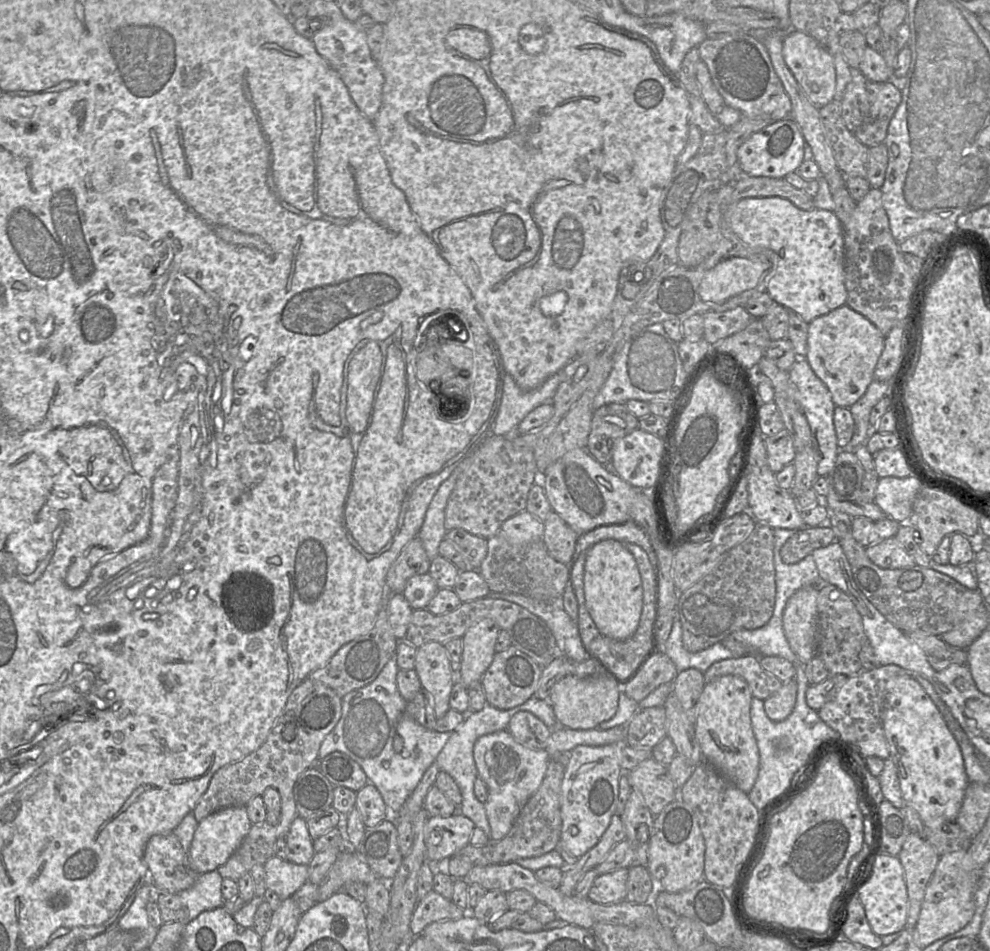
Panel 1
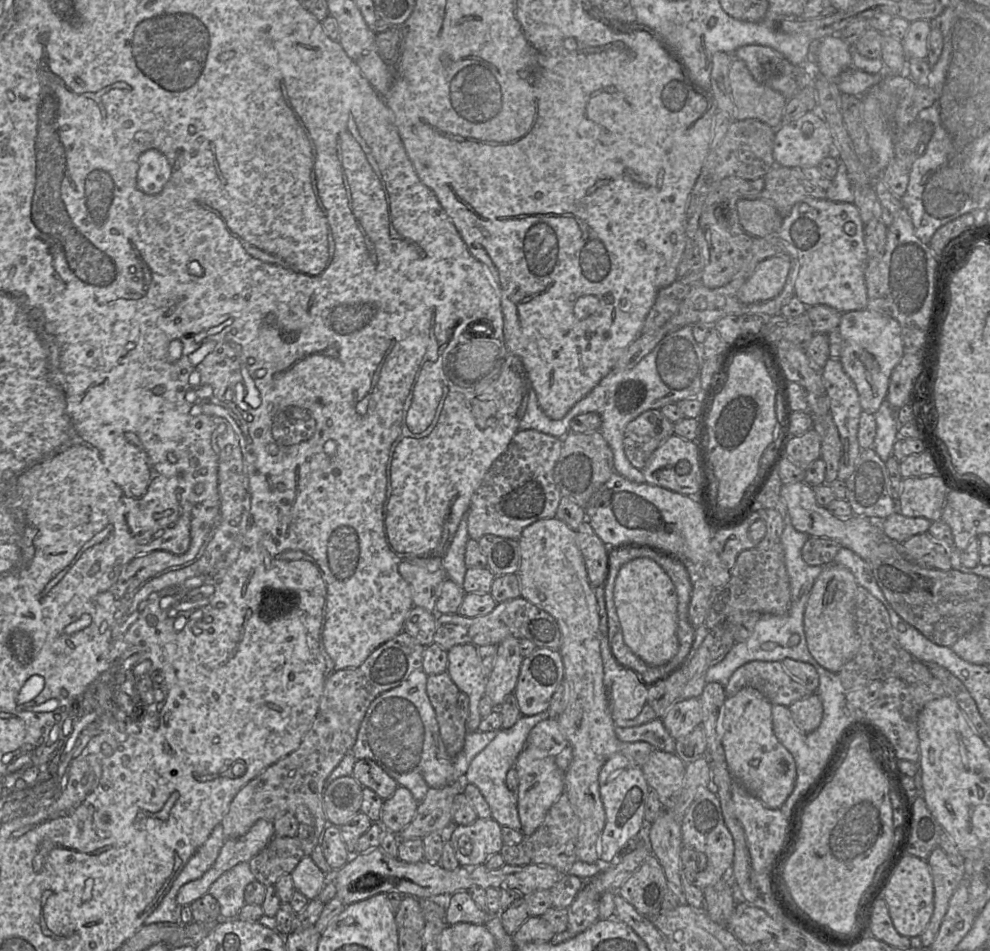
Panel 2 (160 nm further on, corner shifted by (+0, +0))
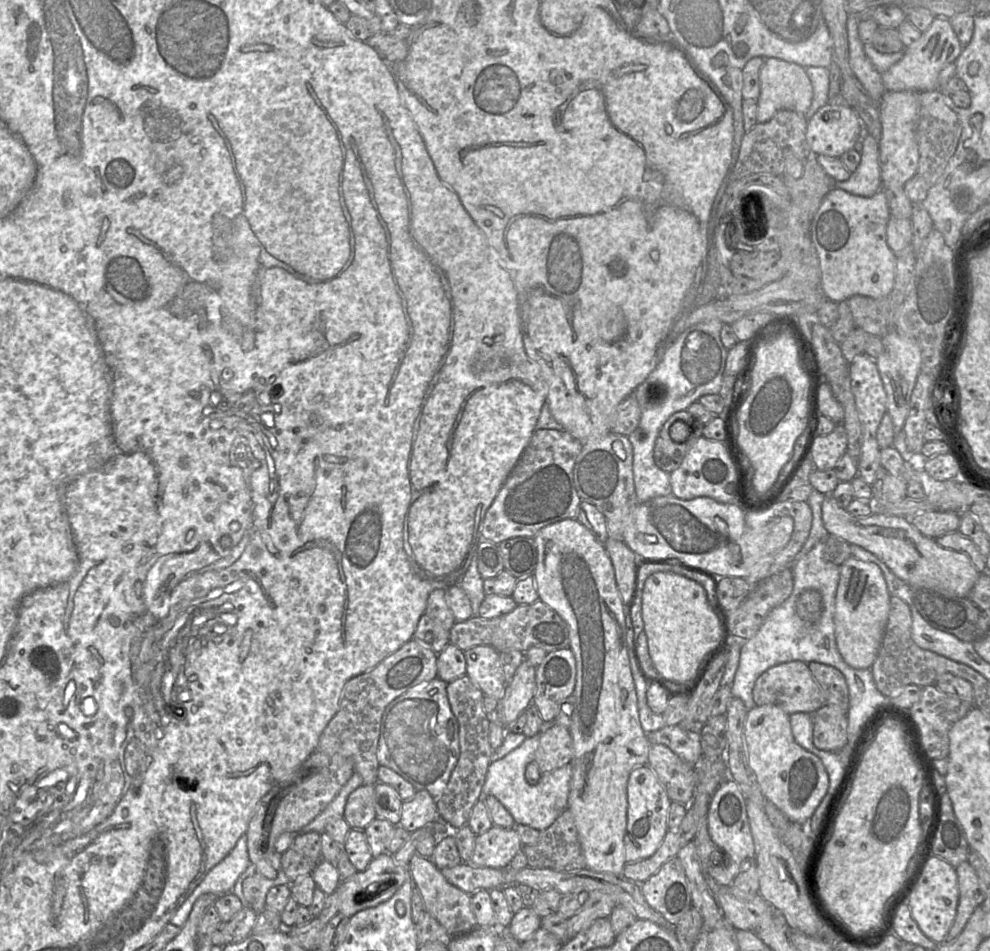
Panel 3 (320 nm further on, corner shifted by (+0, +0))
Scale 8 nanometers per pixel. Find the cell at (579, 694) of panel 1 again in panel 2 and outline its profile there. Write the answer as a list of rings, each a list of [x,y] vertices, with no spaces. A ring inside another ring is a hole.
[[[622,670],[608,689],[613,719],[633,719],[648,705],[648,686],[632,670]]]

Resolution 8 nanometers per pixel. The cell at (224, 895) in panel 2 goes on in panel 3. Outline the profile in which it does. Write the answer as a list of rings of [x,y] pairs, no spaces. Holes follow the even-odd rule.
[[[276,853],[271,860],[271,866],[277,871],[277,877],[270,879],[258,872],[258,868],[251,863],[241,875],[246,904],[244,908],[250,908],[258,913],[266,909],[266,895],[274,886],[289,884],[291,881],[281,869],[280,853]]]

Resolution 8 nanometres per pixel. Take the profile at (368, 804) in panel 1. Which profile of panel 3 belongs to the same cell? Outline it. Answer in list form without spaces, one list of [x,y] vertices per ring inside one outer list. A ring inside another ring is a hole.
[[[425,790],[405,800],[402,805],[401,819],[398,825],[406,831],[415,831],[439,820],[436,799]]]

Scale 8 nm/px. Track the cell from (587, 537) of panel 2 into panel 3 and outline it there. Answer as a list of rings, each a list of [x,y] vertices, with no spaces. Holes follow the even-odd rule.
[[[608,538],[602,543],[609,556],[619,594],[625,604],[634,598],[638,570],[650,557],[638,557],[623,541]]]

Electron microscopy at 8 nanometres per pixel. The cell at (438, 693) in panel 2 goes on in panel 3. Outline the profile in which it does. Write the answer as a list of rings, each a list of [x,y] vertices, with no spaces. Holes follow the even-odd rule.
[[[467,676],[447,683],[446,690],[451,710],[459,723],[460,754],[446,789],[435,799],[440,819],[453,830],[452,834],[462,861],[469,862],[477,834],[467,826],[467,822],[473,806],[484,795],[483,786],[488,767],[493,762],[491,758],[496,750],[489,742],[490,725],[500,721],[495,720],[494,715],[497,700],[486,697]]]

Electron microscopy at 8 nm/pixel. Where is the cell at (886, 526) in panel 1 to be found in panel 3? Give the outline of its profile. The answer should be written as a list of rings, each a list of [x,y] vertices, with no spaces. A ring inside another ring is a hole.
[[[929,511],[915,515],[910,521],[923,535],[936,539],[958,531],[960,519],[960,512]]]

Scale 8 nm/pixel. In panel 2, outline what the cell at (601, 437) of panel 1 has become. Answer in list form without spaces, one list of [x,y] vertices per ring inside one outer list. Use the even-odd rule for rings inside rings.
[[[646,410],[625,429],[625,455],[634,467],[642,470],[653,452],[673,435],[674,423],[661,410]]]

